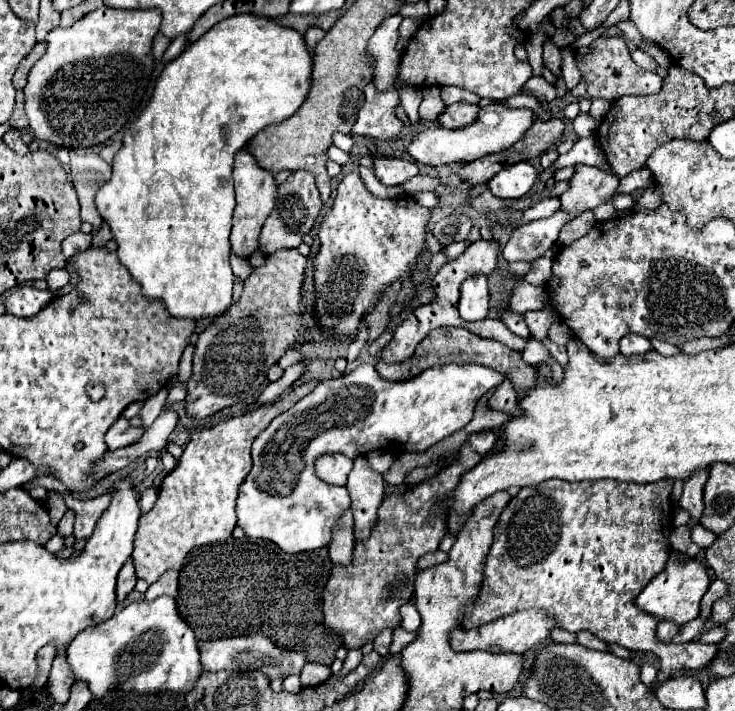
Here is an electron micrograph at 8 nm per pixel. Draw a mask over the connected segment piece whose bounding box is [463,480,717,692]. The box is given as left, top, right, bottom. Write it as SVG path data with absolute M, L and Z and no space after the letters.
M547 480L543 484L537 486L529 486L529 488L521 488L519 494L515 498L511 498L511 502L505 506L495 530L515 530L515 537L509 540L507 546L507 538L497 538L493 540L493 546L489 550L487 556L487 564L485 564L485 578L483 578L483 586L481 586L481 594L479 594L479 602L475 606L469 606L465 610L465 618L463 618L463 628L475 628L475 626L483 626L487 622L493 622L501 616L519 612L519 610L543 610L547 612L551 618L555 618L555 622L569 632L579 632L579 630L589 630L591 634L595 634L597 638L605 640L605 642L615 642L621 644L625 648L631 650L647 650L647 652L655 652L659 656L659 670L657 670L657 680L653 682L653 686L649 686L651 692L655 692L663 682L667 682L673 674L685 670L685 668L705 668L711 658L715 656L717 646L715 644L699 644L699 642L691 642L691 644L659 644L655 638L655 628L657 628L657 620L645 612L639 612L633 604L635 596L649 584L651 578L655 578L667 564L669 560L669 534L671 534L671 518L673 518L673 502L671 502L671 488L673 488L673 480L659 480L657 484L629 484L629 482L615 482L615 480L597 480L597 482L563 482L563 480Z

